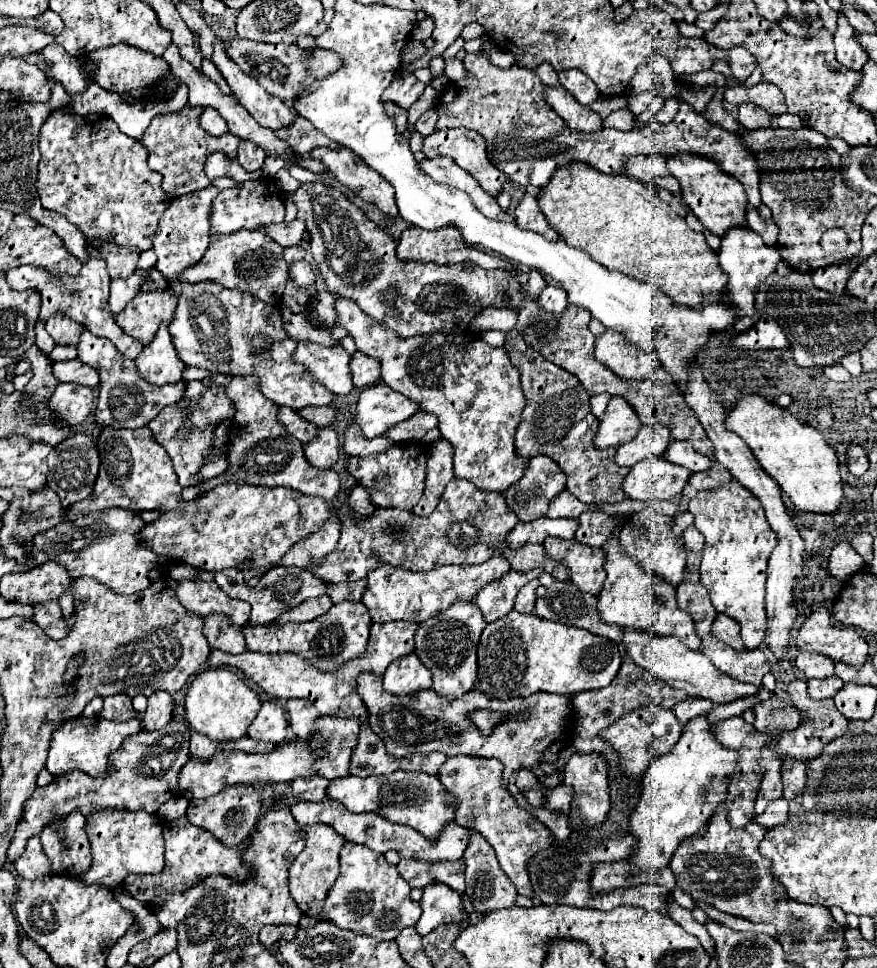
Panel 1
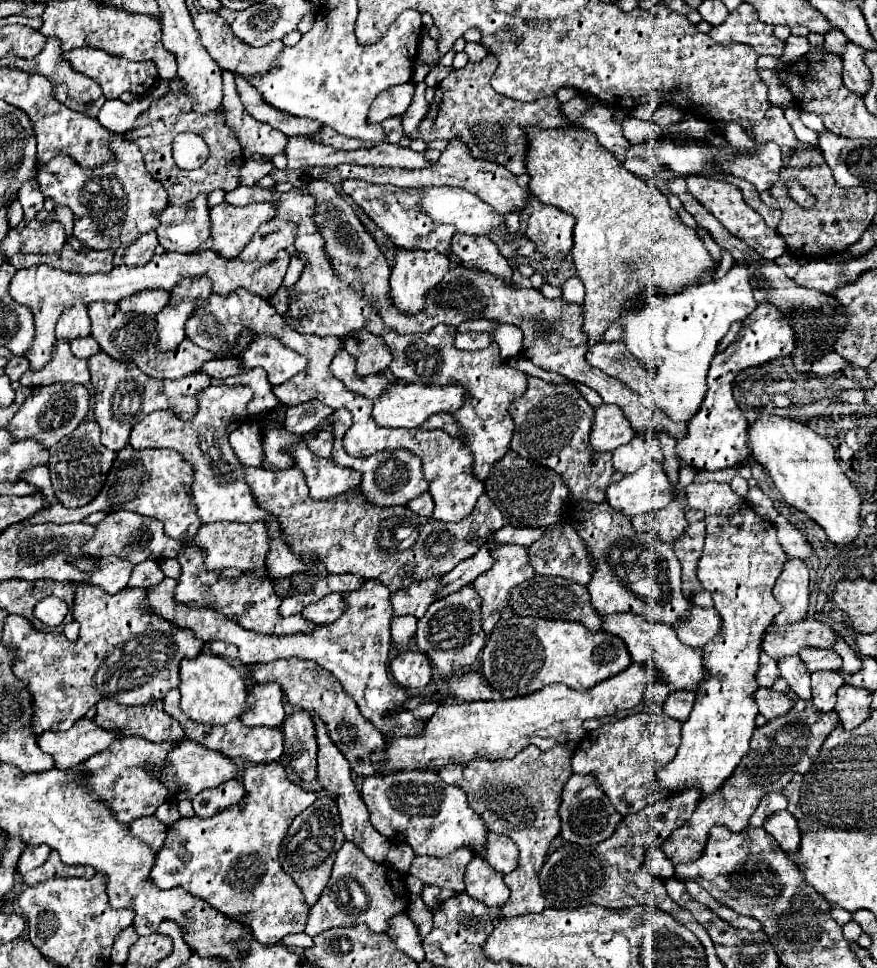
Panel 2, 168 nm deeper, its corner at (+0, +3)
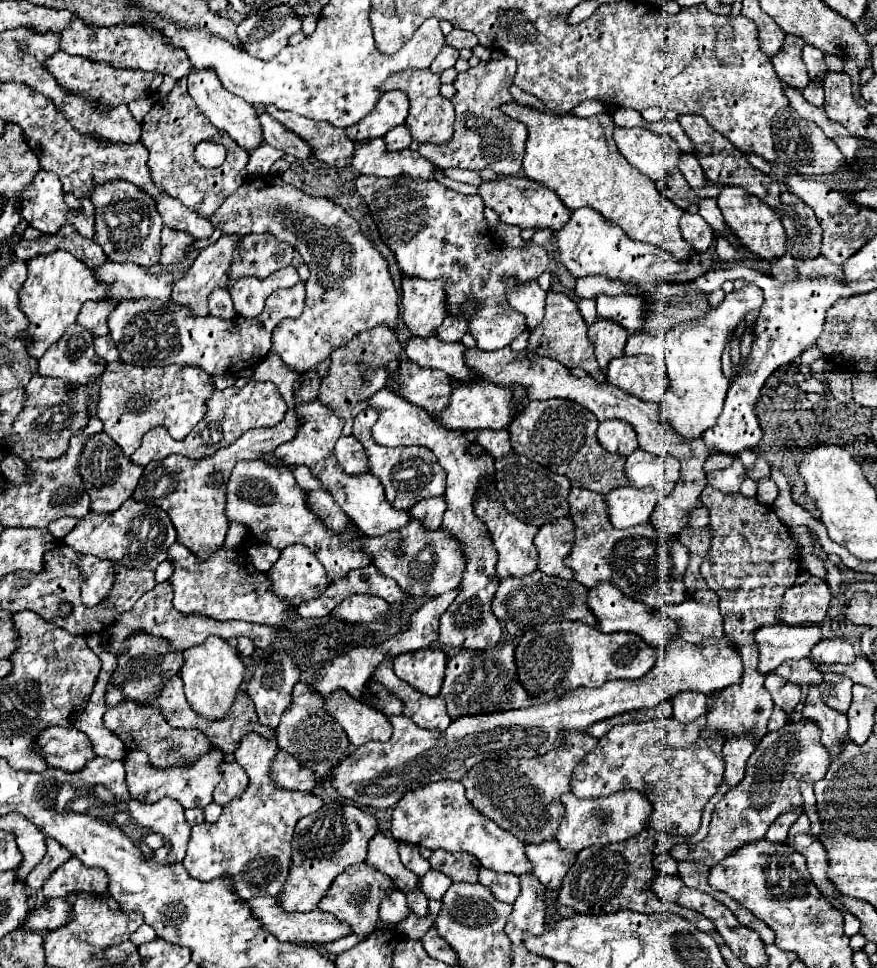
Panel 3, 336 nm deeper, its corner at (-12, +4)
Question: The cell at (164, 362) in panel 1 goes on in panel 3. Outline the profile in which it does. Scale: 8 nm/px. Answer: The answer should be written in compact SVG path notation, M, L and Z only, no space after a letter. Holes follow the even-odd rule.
M222 235L216 243L204 247L198 253L198 257L194 259L194 263L188 269L186 277L174 281L172 299L178 305L184 305L186 309L190 309L192 315L206 317L208 315L208 295L212 293L212 289L228 287L228 265L232 263L232 253L236 253L236 245L240 245L240 237L224 237Z

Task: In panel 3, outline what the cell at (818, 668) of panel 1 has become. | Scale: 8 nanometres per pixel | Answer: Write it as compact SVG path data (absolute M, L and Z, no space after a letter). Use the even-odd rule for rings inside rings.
M824 639L816 643L812 649L812 659L816 663L826 663L826 665L836 665L836 663L852 663L854 661L854 649L848 641L844 639Z

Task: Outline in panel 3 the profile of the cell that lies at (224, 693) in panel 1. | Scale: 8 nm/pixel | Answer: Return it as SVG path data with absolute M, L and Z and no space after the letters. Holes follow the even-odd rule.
M208 637L204 643L184 651L184 667L180 671L180 677L184 681L186 699L190 707L202 717L208 719L226 717L244 681L244 675L246 675L246 667L242 659L236 655L236 649L220 637Z

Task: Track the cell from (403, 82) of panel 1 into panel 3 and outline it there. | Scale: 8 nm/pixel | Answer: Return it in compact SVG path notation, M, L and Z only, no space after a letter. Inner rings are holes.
M386 91L374 111L358 125L346 129L352 141L368 141L372 137L384 137L390 129L404 123L408 115L408 97L404 91Z

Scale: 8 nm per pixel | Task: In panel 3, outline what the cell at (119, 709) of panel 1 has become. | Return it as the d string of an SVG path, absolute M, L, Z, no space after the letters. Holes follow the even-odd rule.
M124 701L124 705L116 705L116 709L108 709L104 713L104 725L116 733L126 749L142 749L148 753L150 763L154 767L168 767L172 763L178 761L196 761L200 755L210 751L210 741L204 737L204 733L196 731L196 729L172 729L172 725L168 725L168 721L164 721L164 715L160 715L160 709L156 707L146 707L146 705L138 705L136 701Z

